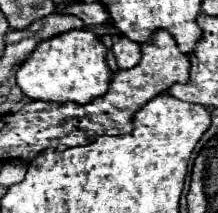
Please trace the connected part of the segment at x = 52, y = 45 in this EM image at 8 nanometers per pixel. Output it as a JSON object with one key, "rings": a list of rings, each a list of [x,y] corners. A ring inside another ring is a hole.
{"rings":[[[88,28],[70,30],[38,42],[32,56],[18,68],[16,82],[32,100],[86,104],[88,100],[102,96],[110,84],[112,72],[106,62],[106,52],[108,48]]]}

